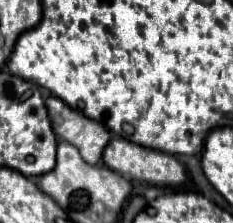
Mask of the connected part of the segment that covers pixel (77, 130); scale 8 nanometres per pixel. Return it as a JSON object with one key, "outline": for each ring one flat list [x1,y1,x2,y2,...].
{"outline":[[49,96,45,100,45,106,49,110,49,120,55,134,73,144,85,162,97,164,101,160,103,148,111,138,111,132,103,128,103,124,97,124,95,120,83,116,83,112,67,108,67,104,63,104,63,100,57,96]]}

